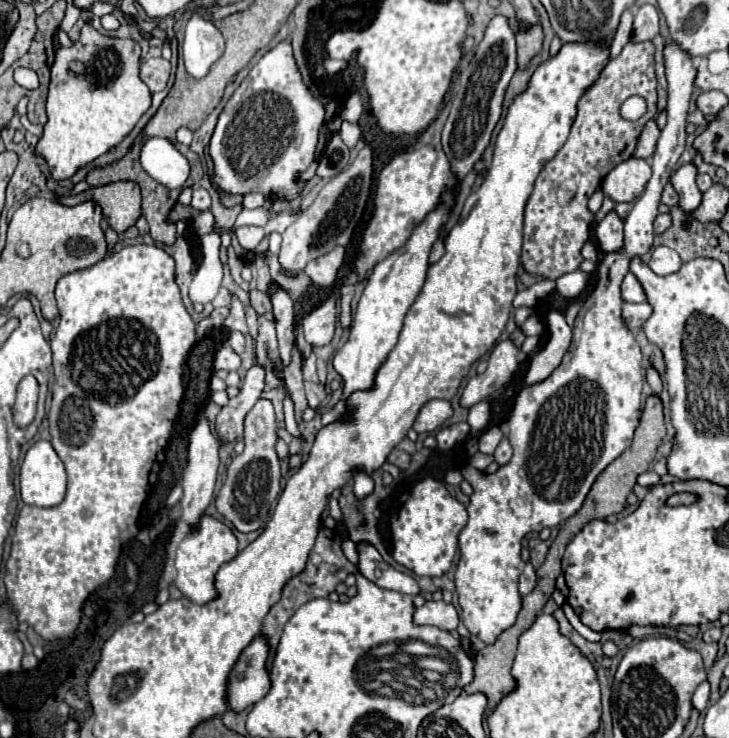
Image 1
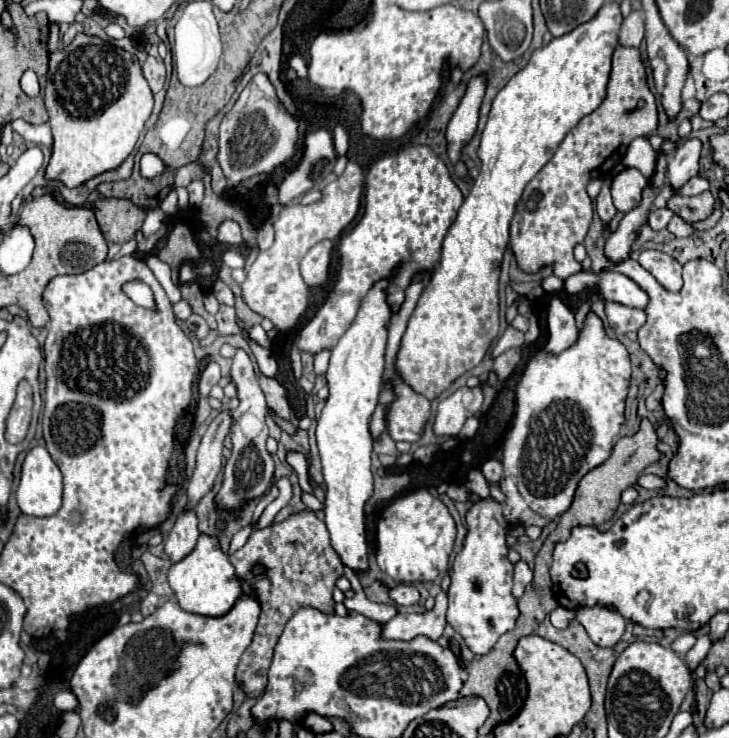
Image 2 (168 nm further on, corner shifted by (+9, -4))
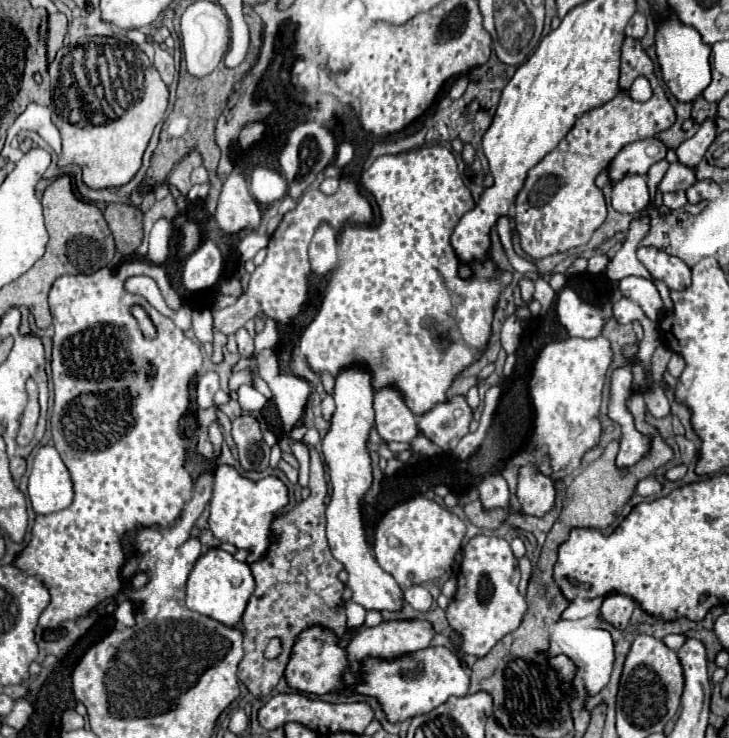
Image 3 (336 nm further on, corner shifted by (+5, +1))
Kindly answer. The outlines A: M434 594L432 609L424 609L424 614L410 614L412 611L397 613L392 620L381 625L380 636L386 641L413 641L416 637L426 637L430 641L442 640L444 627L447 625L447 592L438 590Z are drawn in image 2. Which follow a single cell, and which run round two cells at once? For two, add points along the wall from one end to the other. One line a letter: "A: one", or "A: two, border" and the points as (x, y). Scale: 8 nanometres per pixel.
A: one

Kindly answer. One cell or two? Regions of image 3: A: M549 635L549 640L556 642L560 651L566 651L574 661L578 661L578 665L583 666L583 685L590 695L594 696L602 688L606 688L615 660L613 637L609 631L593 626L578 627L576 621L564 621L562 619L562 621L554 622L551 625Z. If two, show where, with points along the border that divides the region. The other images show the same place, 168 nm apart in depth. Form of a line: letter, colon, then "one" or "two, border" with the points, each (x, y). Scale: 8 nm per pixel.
A: one

